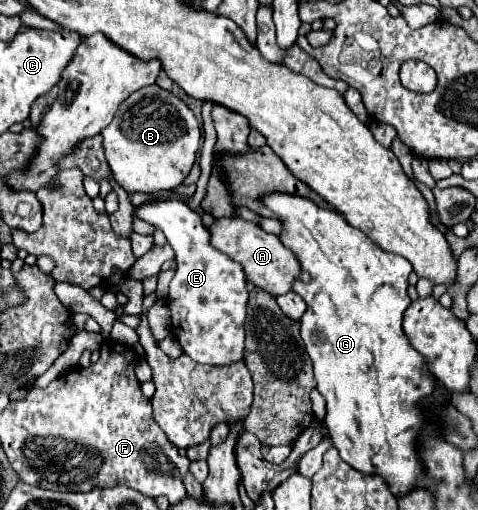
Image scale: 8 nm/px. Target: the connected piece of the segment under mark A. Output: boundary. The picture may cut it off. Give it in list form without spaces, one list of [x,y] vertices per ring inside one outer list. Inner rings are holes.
[[[238,216],[214,220],[214,224],[210,226],[210,244],[216,250],[228,254],[232,260],[240,262],[246,272],[246,278],[254,286],[270,292],[272,296],[288,292],[292,288],[292,282],[302,274],[298,258],[288,248],[284,248],[274,234],[268,234],[258,224],[242,220]]]

